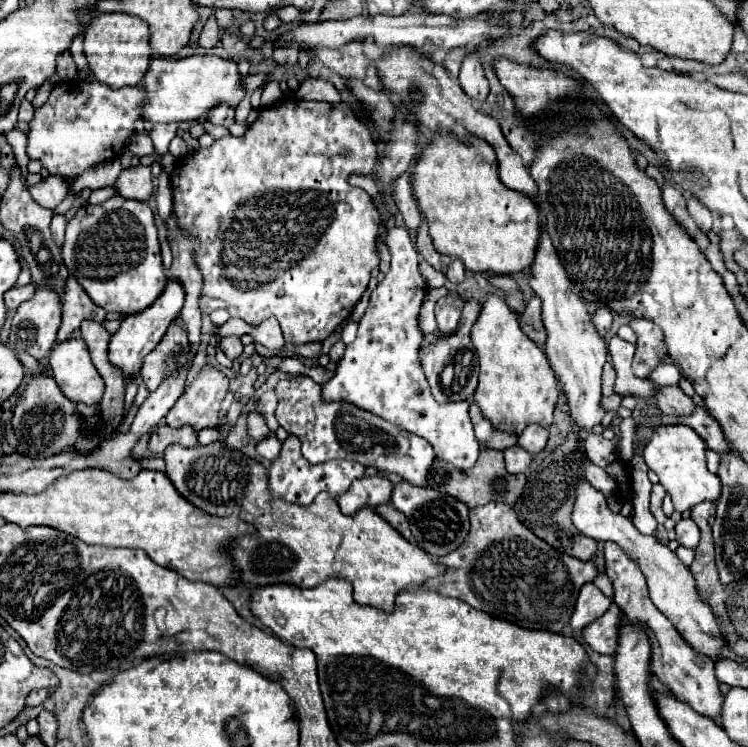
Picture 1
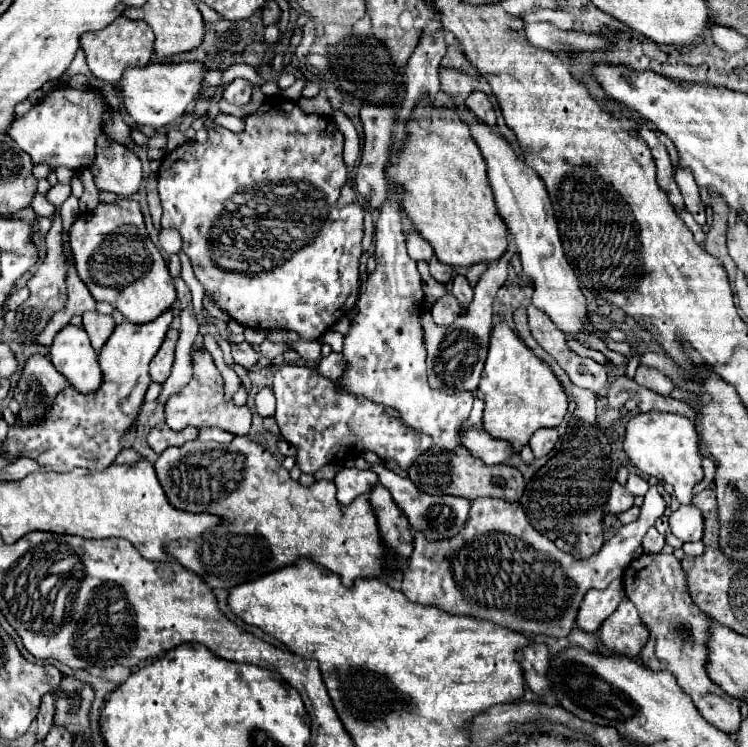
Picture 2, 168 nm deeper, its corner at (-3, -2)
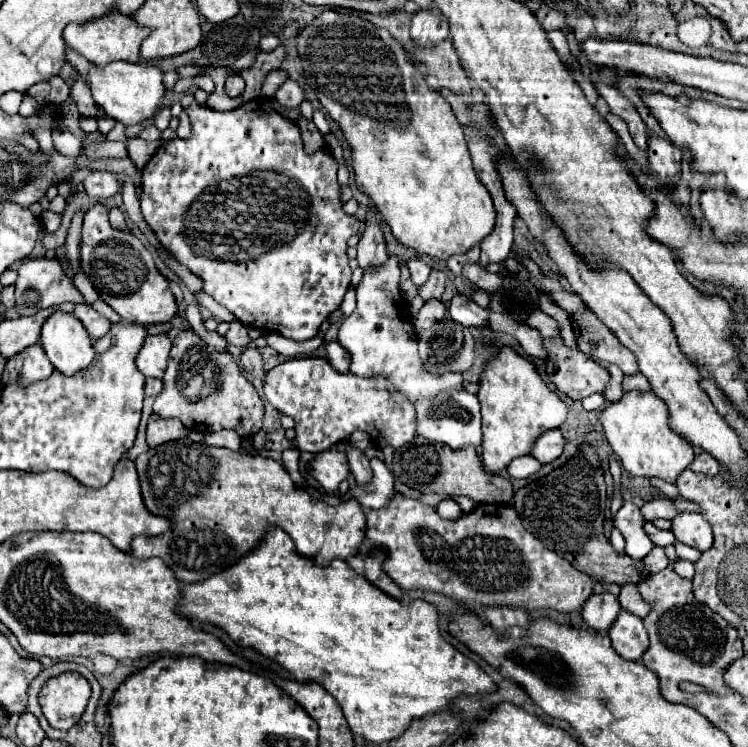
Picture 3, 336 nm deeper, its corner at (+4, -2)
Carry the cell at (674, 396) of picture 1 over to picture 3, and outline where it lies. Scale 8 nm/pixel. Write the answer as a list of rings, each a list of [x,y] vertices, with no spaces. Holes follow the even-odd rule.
[[[586,312],[584,316],[578,316],[574,320],[578,348],[584,354],[596,358],[598,362],[616,364],[626,376],[640,372],[636,366],[636,358],[632,358],[632,352],[624,350],[624,346],[616,342],[616,336],[592,312]]]

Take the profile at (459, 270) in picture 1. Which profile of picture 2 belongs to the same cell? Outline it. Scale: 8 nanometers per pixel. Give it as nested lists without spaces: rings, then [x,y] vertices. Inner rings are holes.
[[[457,276],[457,278],[453,280],[451,292],[453,292],[453,296],[459,300],[459,304],[463,306],[463,310],[467,310],[469,304],[471,304],[471,300],[473,300],[473,288],[469,286],[469,282],[467,282],[465,276]]]

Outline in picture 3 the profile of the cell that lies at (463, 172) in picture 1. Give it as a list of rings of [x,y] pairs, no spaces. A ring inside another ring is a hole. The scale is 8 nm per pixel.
[[[328,10],[302,28],[296,38],[296,48],[302,58],[306,82],[314,88],[326,112],[340,124],[352,146],[352,166],[360,190],[368,194],[372,206],[392,228],[394,238],[414,248],[418,254],[438,260],[466,254],[470,248],[478,246],[486,234],[494,230],[496,212],[492,208],[492,198],[474,174],[465,134],[450,104],[440,92],[426,86],[424,76],[416,72],[402,44],[398,44],[388,30],[376,28],[360,16]]]

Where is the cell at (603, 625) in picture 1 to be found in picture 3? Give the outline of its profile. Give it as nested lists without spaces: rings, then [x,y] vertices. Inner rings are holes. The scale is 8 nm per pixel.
[[[620,610],[616,622],[608,628],[612,648],[626,660],[640,660],[648,648],[648,634],[644,630],[642,618],[628,610]]]

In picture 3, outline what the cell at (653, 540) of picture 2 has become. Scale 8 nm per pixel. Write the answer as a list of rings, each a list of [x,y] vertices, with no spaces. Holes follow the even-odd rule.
[[[654,546],[652,552],[642,562],[644,562],[644,566],[646,566],[648,572],[660,572],[660,570],[664,570],[670,564],[670,560],[666,558],[662,546]]]

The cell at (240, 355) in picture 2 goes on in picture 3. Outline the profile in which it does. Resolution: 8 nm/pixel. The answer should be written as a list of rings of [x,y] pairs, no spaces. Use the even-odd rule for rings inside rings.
[[[246,348],[242,352],[242,366],[248,374],[256,376],[256,378],[262,378],[264,376],[264,362],[262,362],[262,356],[258,352],[258,348]]]

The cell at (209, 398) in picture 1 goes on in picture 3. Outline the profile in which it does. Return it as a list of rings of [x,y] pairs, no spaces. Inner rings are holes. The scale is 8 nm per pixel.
[[[182,330],[174,338],[170,350],[168,368],[164,374],[164,388],[156,396],[154,414],[160,418],[178,418],[188,430],[198,430],[202,434],[218,430],[234,430],[240,438],[250,438],[262,428],[264,404],[256,394],[254,386],[242,376],[232,354],[216,352],[208,348],[194,330]],[[212,376],[212,378],[210,378]],[[216,378],[220,378],[216,386]],[[186,392],[208,392],[208,396],[190,398]]]

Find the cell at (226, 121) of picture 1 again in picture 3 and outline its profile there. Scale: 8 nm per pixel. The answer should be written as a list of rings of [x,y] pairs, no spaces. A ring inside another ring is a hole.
[[[232,74],[228,80],[226,80],[226,94],[236,98],[236,96],[242,96],[244,92],[244,80],[240,74]]]

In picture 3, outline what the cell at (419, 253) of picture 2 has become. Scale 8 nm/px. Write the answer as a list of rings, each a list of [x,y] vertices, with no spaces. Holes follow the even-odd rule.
[[[418,256],[412,258],[412,260],[408,260],[408,268],[410,268],[412,282],[414,282],[416,286],[422,286],[422,284],[428,280],[430,270],[432,270],[432,268],[430,268],[426,262],[422,262]]]

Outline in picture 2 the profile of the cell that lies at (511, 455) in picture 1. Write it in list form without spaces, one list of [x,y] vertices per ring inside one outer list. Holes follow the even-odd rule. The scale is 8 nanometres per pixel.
[[[475,398],[473,410],[469,414],[469,418],[463,422],[461,426],[461,444],[475,456],[481,458],[487,464],[503,464],[507,462],[515,452],[511,450],[511,446],[503,440],[495,440],[491,438],[485,428],[483,428],[483,400]]]

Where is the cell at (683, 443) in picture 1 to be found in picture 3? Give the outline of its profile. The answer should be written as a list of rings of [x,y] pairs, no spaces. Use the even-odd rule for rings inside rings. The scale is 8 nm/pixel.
[[[626,392],[624,398],[616,404],[610,404],[600,416],[602,428],[606,438],[612,446],[616,458],[630,476],[646,476],[646,478],[660,478],[668,484],[676,484],[678,476],[692,464],[694,450],[674,434],[668,426],[668,406],[656,398],[652,392]]]

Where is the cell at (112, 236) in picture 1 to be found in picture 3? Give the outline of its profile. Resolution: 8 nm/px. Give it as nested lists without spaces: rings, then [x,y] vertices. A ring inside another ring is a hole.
[[[94,204],[84,214],[80,256],[86,278],[92,282],[100,298],[112,306],[122,320],[150,326],[170,322],[178,312],[176,300],[168,288],[168,280],[158,272],[156,264],[152,262],[152,254],[132,232],[118,230],[108,222],[108,210],[104,204]]]

